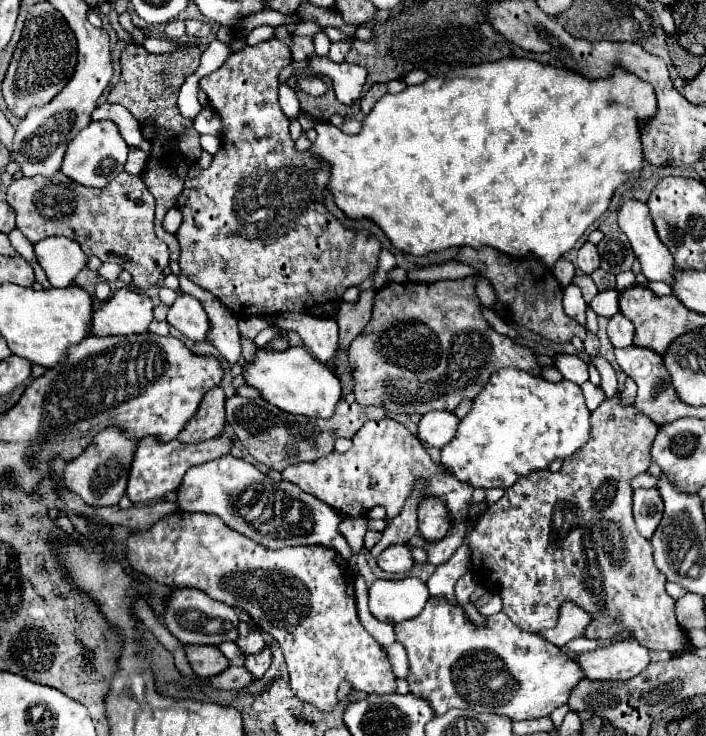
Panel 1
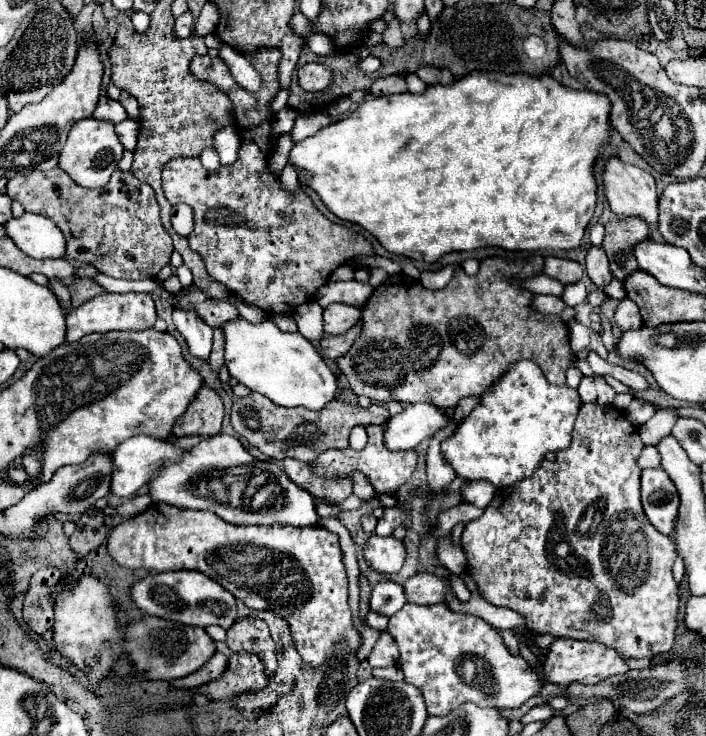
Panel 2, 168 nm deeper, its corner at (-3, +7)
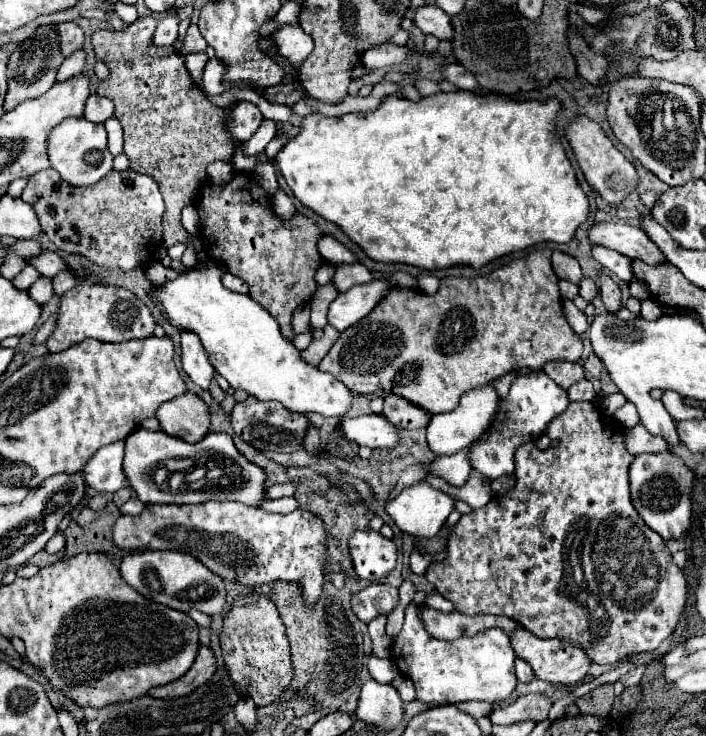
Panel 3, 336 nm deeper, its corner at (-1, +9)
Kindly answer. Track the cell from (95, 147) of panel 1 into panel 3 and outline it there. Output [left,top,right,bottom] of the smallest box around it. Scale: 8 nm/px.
[46,118,112,186]

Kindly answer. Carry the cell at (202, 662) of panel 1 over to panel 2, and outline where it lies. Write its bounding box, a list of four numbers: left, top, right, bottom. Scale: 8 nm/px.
[54,576,216,684]

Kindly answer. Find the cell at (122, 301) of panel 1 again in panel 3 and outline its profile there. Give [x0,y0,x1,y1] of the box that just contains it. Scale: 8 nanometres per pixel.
[46,280,156,352]

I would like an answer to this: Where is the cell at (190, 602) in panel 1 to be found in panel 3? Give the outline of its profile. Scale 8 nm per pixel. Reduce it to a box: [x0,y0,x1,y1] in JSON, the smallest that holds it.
[120,550,226,614]

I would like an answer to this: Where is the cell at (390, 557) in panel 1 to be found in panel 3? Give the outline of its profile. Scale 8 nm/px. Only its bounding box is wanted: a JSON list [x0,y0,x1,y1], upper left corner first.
[348,530,396,578]

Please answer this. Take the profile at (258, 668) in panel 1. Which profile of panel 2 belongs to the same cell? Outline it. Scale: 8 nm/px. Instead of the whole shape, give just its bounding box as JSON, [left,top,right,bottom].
[194,652,266,700]

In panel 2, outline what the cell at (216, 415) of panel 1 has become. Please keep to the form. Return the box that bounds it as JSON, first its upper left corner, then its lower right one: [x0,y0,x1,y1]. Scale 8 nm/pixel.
[174,388,224,436]

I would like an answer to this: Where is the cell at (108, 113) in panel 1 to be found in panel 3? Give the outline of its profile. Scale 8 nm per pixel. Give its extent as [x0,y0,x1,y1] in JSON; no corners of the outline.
[84,94,114,124]

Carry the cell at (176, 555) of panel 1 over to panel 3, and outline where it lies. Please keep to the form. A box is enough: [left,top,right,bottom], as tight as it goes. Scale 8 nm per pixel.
[114,502,326,606]

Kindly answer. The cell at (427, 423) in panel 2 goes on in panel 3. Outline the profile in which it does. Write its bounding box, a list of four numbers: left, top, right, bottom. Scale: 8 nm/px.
[338,414,400,448]

